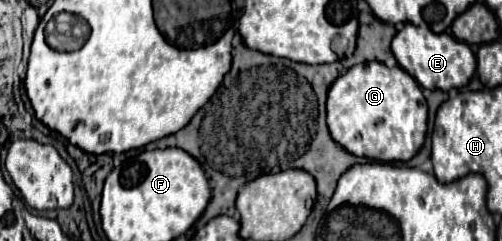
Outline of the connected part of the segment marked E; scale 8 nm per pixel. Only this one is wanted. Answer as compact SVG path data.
M405 24L393 38L391 50L397 58L397 64L409 72L421 88L427 90L451 90L465 86L471 76L475 74L477 62L471 48L459 40L455 40L449 34L433 34L427 24L416 26Z

